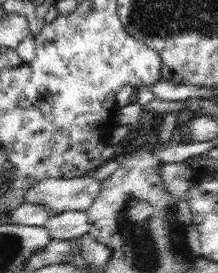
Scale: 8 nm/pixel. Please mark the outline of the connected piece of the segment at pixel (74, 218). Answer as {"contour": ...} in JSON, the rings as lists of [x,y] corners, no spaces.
{"contour":[[[65,211],[58,215],[50,216],[44,222],[50,239],[72,240],[79,238],[89,230],[89,221],[85,211]]]}

